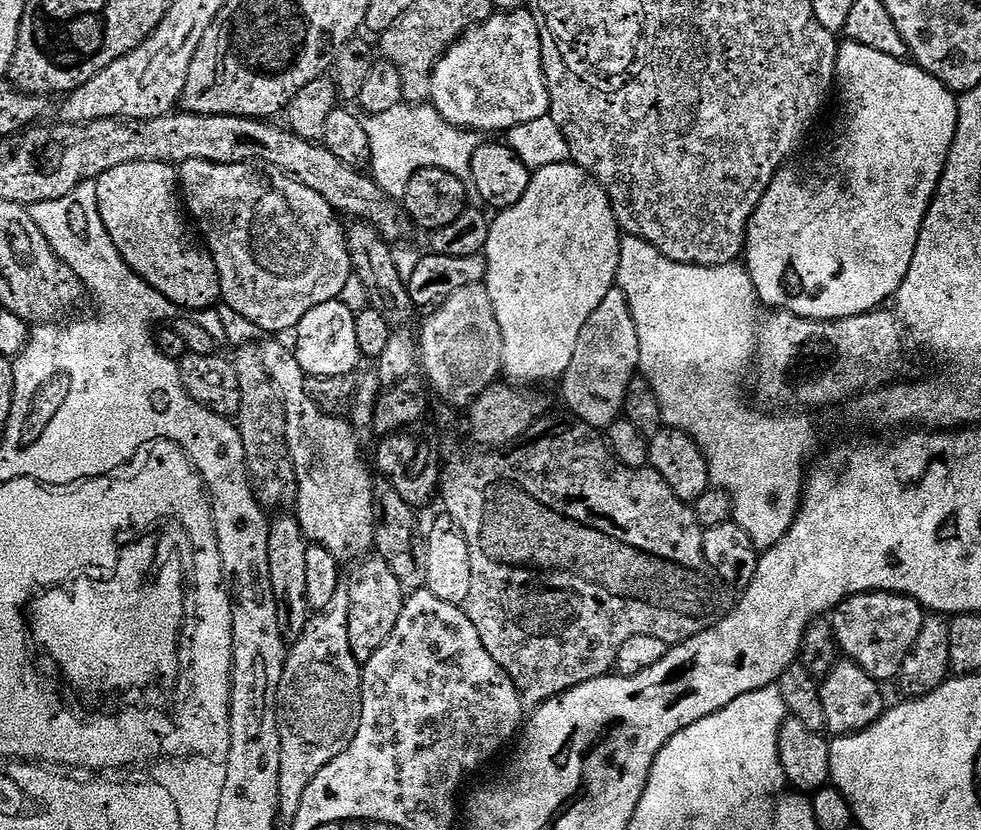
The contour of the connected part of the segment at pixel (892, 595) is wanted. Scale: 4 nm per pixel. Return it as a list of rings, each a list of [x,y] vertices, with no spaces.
[[[899,591],[859,592],[857,596],[843,600],[830,616],[839,651],[844,651],[847,659],[879,682],[892,680],[903,673],[904,663],[912,653],[926,615],[925,609],[911,594],[900,595]]]

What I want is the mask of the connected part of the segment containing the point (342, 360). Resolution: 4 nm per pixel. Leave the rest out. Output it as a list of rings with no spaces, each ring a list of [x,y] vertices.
[[[339,298],[324,302],[314,307],[302,318],[295,330],[296,344],[294,351],[299,365],[307,375],[323,379],[342,374],[354,374],[363,361],[358,346],[357,322],[355,313]]]

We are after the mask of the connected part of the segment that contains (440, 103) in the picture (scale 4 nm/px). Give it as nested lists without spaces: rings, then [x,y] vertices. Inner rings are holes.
[[[497,11],[475,28],[469,28],[437,60],[432,70],[430,103],[450,123],[484,134],[504,134],[522,122],[534,122],[534,118],[549,115],[548,79],[544,77],[540,31],[531,11]],[[528,76],[543,77],[532,88]]]

